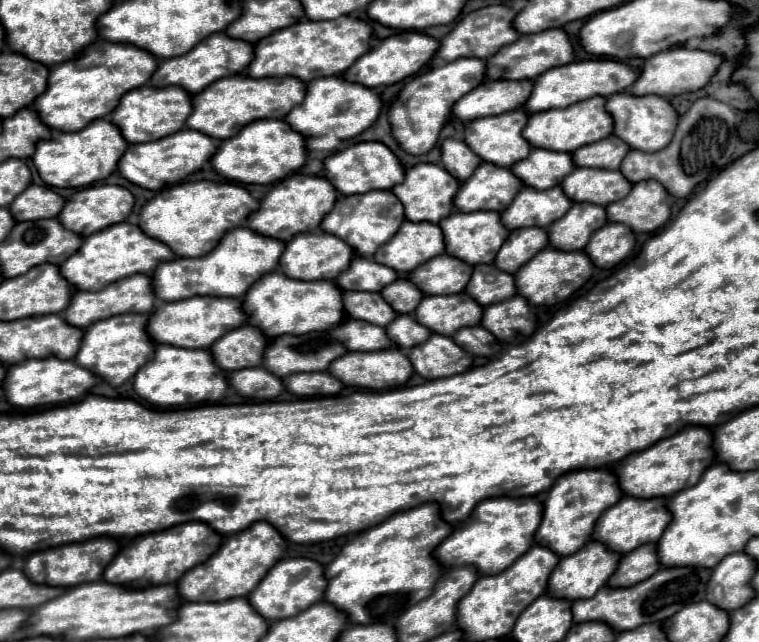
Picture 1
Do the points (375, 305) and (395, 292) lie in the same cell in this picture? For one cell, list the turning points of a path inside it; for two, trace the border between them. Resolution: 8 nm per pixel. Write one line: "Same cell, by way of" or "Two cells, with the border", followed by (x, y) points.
Two cells, with the border (381, 292), (382, 297), (385, 297), (385, 300), (389, 302), (389, 304), (393, 306), (393, 308), (397, 310), (399, 314)

